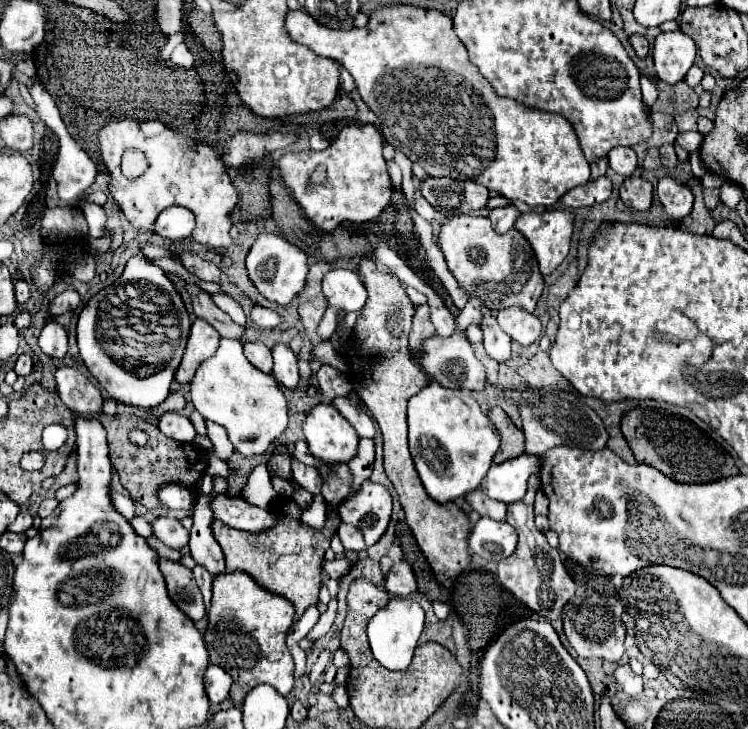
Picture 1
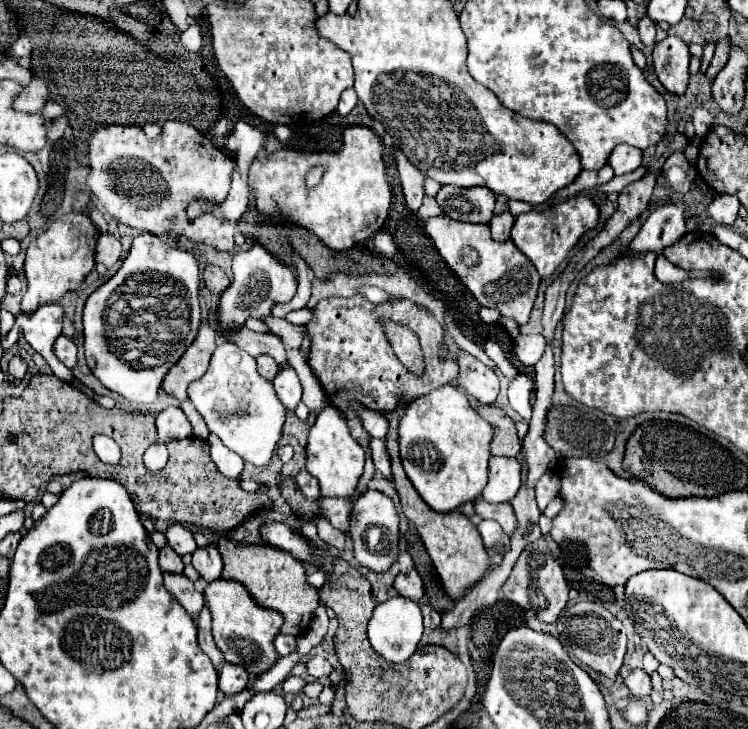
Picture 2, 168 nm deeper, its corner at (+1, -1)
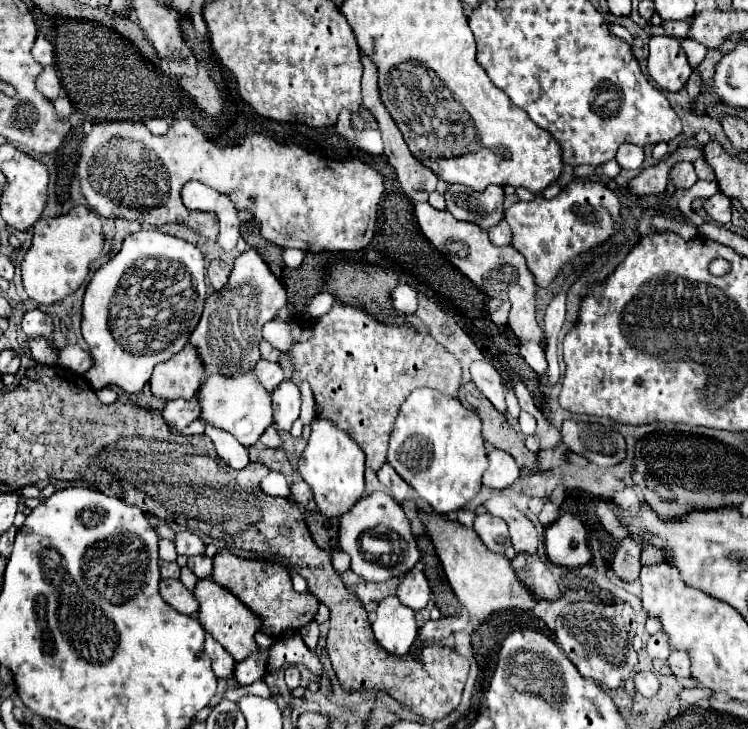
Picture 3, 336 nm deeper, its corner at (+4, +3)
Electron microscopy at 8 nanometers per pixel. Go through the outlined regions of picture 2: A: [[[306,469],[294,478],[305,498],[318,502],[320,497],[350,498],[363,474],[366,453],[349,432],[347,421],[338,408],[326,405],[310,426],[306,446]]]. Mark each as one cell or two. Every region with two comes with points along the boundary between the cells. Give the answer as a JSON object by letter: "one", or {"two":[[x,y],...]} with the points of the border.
{"A":{"two":[[305,470],[318,483],[320,496]]}}

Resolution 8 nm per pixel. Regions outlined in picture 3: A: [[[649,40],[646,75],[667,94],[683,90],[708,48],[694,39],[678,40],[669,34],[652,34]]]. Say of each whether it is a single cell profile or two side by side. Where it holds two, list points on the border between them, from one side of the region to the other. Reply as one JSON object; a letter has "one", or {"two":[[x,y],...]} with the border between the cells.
{"A":{"two":[[681,40],[681,48],[684,51],[687,62],[693,69]]}}

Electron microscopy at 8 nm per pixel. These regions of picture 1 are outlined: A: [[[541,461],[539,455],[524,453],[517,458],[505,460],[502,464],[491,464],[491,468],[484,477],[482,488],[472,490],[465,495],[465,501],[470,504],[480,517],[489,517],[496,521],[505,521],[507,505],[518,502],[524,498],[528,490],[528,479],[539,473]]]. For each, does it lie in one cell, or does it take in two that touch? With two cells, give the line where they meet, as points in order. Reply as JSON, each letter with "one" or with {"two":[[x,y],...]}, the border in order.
{"A":{"two":[[482,487],[490,497],[507,504]]}}

